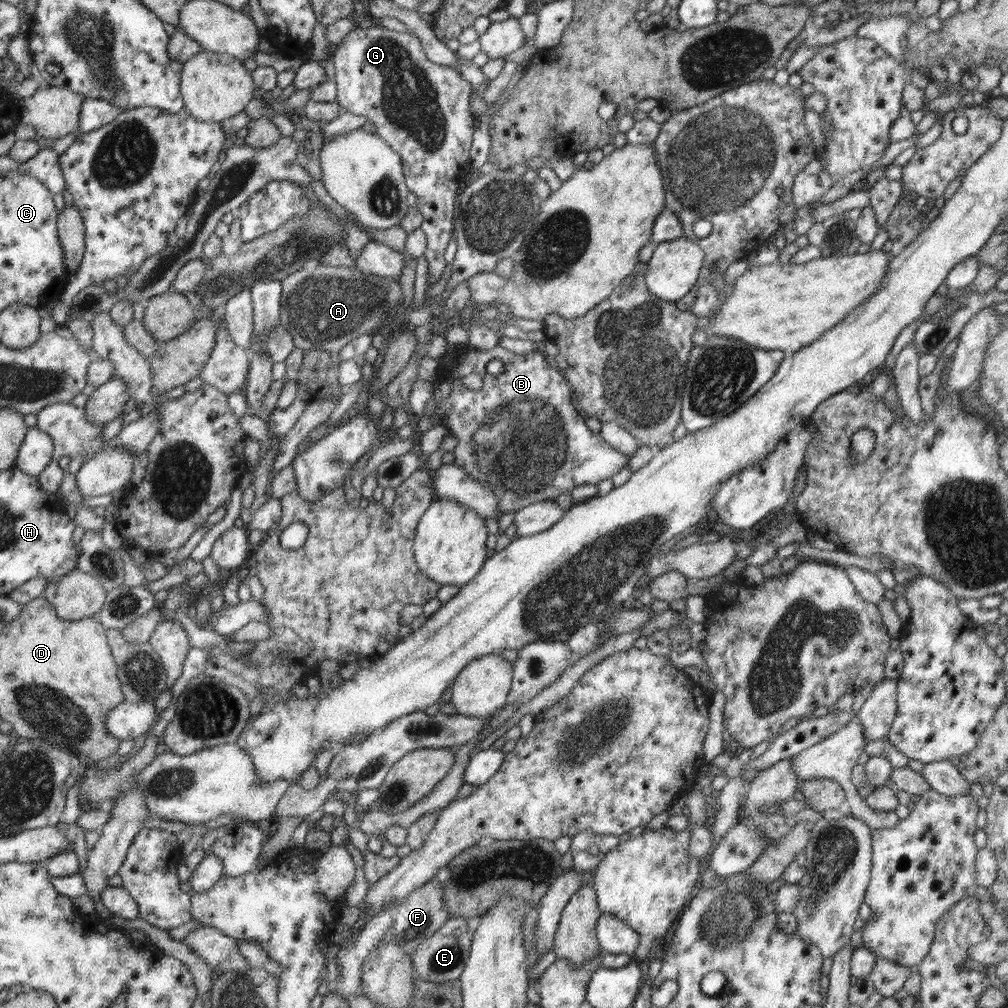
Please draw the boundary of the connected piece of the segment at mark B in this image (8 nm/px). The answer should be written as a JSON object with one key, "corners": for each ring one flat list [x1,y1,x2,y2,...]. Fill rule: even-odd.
{"corners":[[469,345,464,346,464,349,460,351,447,350,446,354,439,358,439,370,438,379,448,379,452,384,452,390,450,394,442,401,443,416,442,426,446,428,448,434,452,435,458,440,457,445,454,447,453,454,455,456,455,465,463,468,468,472,469,476,474,480,481,482,483,487,491,490,497,496,499,515,505,512,517,511,522,507,540,502,540,501,554,501,559,493,571,492,575,486,580,485,598,485,602,480,612,478,614,474,620,472,622,468,628,467,629,458,622,454,619,450,616,450,613,446,610,446,598,433,592,433,592,430,586,425,585,419,578,414,579,408,574,400,573,391,571,386,567,383,562,371,550,360,548,360,545,354,538,352,537,350,530,352,529,354,519,353,515,354,501,348,500,345,496,345,495,348,486,351,478,351,472,349],[492,360,500,360,504,364,504,371,500,375,493,376,486,371,486,364],[470,374,478,374,482,378,483,386,479,390,471,390,462,383,464,376,470,376]]}

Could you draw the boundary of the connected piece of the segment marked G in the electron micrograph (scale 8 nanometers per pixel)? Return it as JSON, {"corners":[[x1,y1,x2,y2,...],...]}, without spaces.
{"corners":[[380,24,370,28,357,26,342,39,342,42,340,42,334,50,331,51,330,56,332,57,332,62,334,62,334,68,336,69,334,84,337,89,336,102,338,102,338,105,340,105,344,112,362,116,362,118,366,118,366,122,368,121,374,124,374,126,376,126,376,135,379,138,382,138,382,141,386,142,388,147,394,150,394,152,400,156,400,159,402,159,402,168,407,189,416,194,418,200,417,210,423,217,421,229,425,232,427,238,427,247,423,254,426,257,426,262,428,262,427,280,428,283,436,283,441,278,444,268,446,268,447,265,446,261,444,261,444,251,446,250,450,238,452,238,454,216,456,214,456,206,458,205,456,189,464,183,466,176,471,170,469,153,473,143,473,135,477,125,477,119,474,118,474,115,470,112,469,104,470,96,473,94,474,89,470,85,470,82,466,82,457,70,432,62,425,55,421,42,412,33,389,30,386,27,380,26]]}

